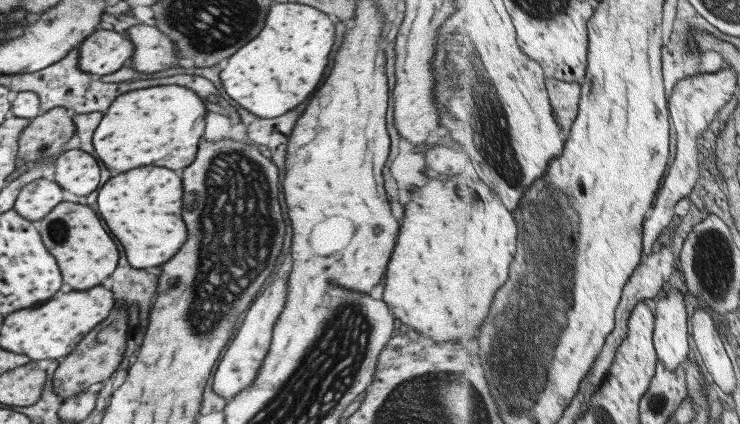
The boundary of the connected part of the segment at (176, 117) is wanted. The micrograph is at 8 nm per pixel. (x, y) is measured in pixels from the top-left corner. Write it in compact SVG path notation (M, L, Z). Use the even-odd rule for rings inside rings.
M177 84L139 88L112 102L93 132L93 145L98 158L116 172L138 166L164 166L170 170L186 168L196 158L204 134L206 103L190 88Z

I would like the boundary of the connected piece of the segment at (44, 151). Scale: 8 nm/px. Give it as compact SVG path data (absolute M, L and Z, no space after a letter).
M67 108L47 110L22 129L18 137L17 158L34 164L51 156L57 157L75 130Z

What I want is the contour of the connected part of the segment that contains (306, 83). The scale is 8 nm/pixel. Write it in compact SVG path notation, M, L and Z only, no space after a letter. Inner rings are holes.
M274 4L270 8L262 32L254 40L250 40L250 44L242 46L236 54L232 54L228 58L228 66L220 72L226 94L230 94L248 112L263 119L282 116L284 112L296 108L318 88L324 68L328 64L328 56L334 46L334 32L336 30L332 20L316 8L304 4Z

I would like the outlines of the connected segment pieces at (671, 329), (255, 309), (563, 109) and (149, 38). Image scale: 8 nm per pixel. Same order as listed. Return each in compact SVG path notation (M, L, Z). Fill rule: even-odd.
M670 289L667 297L656 300L657 351L670 370L679 370L692 356L690 350L690 314L686 308L684 294L678 289Z
M278 280L270 284L246 311L246 317L242 320L242 326L238 328L236 337L228 350L224 352L214 368L212 376L213 391L218 393L222 399L232 398L245 388L248 388L256 378L261 369L263 360L268 354L271 345L274 323L277 322L286 302L286 280Z
M556 78L548 79L548 85L558 120L566 136L570 136L574 123L578 120L578 114L580 114L583 86L581 83L566 82Z
M139 23L126 31L134 47L130 58L134 70L152 74L179 66L175 44L155 26Z

